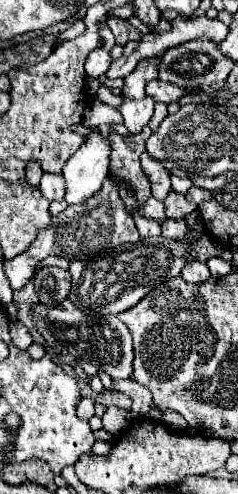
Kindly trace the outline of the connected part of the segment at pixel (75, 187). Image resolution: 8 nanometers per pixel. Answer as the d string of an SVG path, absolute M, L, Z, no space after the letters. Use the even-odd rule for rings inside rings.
M97 127L89 129L87 143L83 143L65 163L63 177L67 185L65 201L69 205L83 203L87 197L101 189L101 183L109 177L111 145Z

